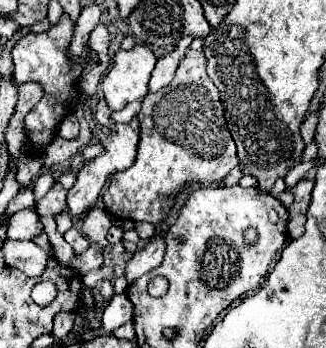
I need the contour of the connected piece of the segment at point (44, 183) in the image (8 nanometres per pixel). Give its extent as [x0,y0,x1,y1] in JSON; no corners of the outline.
[33,171,55,203]

